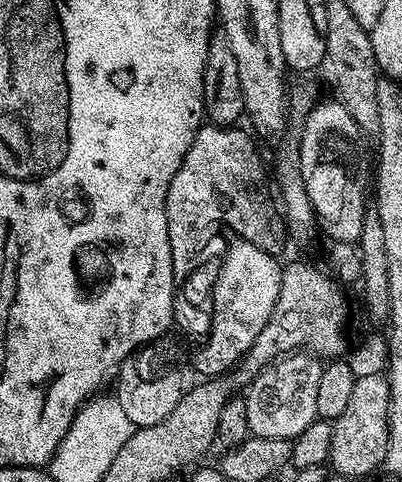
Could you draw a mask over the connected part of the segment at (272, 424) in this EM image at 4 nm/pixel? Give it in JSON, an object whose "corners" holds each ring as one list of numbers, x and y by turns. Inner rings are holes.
{"corners":[[308,353,286,355,277,362,258,373,244,392,243,398,247,405,247,425,250,436,271,437,272,439,294,440,307,425,317,418,315,401,319,398,319,377,321,376,322,360]]}

